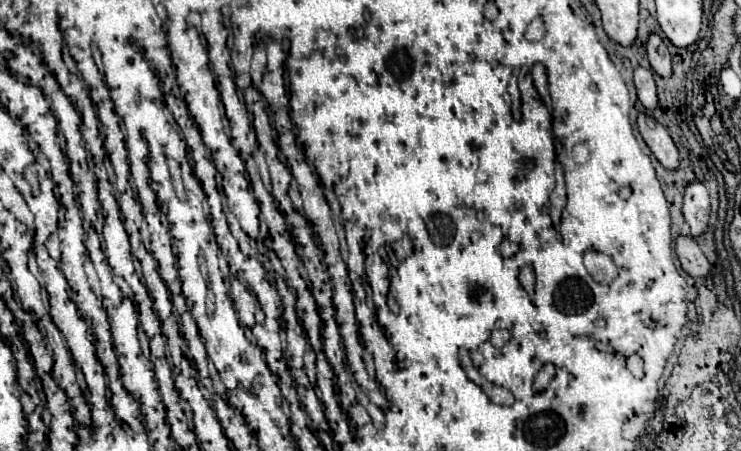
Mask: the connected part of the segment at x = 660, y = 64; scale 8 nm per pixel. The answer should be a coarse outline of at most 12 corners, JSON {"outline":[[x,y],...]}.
{"outline":[[650,35],[648,61],[660,77],[672,75],[670,51]]}

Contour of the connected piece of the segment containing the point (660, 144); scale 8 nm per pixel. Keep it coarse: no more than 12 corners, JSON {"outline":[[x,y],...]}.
{"outline":[[650,115],[638,129],[666,169],[678,169],[680,155],[668,131]]}

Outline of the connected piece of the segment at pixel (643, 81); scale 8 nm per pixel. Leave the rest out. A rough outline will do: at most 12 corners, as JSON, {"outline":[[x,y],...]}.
{"outline":[[634,69],[638,99],[646,109],[658,107],[654,77],[648,69]]}

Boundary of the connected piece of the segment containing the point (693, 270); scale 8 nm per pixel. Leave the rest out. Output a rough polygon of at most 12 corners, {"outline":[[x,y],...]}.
{"outline":[[690,235],[676,239],[676,255],[682,269],[702,279],[710,263]]}

